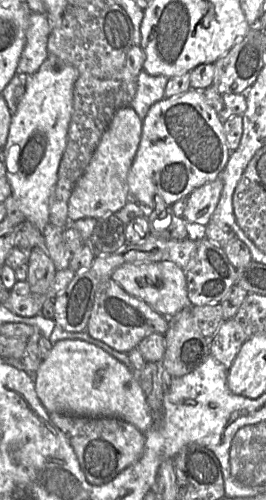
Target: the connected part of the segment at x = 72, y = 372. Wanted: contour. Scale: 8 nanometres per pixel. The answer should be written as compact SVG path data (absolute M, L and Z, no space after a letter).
M70 339L55 342L48 356L32 376L37 396L48 412L54 411L85 417L118 418L133 424L143 433L154 425L155 416L136 376L122 362L93 344Z

